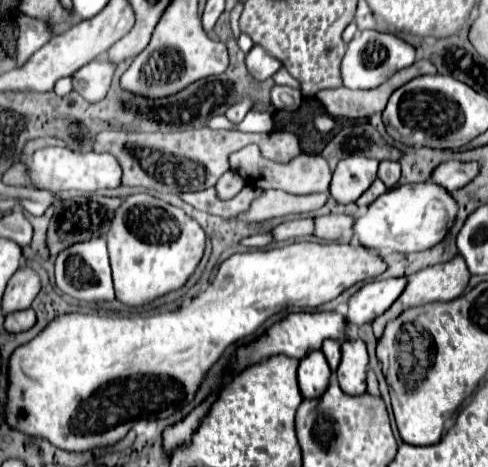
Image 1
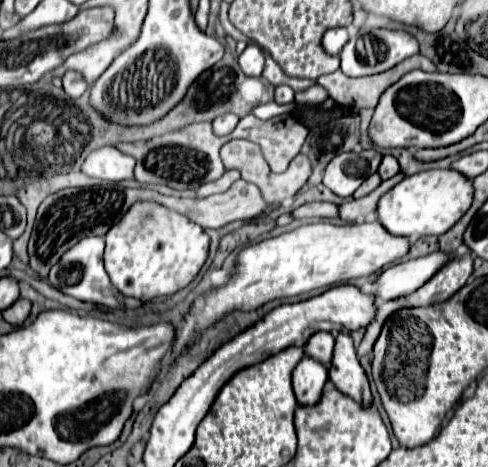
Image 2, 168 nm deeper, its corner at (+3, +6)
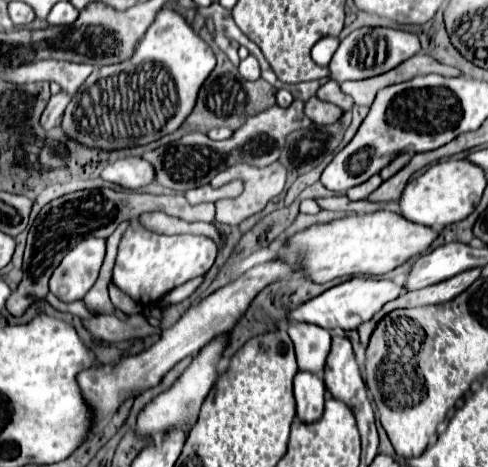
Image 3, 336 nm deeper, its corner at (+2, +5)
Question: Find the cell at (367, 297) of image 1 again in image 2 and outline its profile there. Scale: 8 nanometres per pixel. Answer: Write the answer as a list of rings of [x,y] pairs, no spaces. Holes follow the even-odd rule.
[[[431,252],[427,256],[395,264],[383,270],[383,274],[375,280],[375,296],[381,300],[407,296],[409,292],[415,292],[415,288],[421,288],[421,284],[431,280],[437,274],[437,270],[441,270],[449,260],[451,254],[447,252]]]

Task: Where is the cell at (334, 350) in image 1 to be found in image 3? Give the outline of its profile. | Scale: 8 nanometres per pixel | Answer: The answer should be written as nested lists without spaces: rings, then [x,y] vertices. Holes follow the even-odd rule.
[[[294,323],[290,325],[288,335],[296,347],[298,367],[322,377],[330,353],[330,331],[310,323]]]

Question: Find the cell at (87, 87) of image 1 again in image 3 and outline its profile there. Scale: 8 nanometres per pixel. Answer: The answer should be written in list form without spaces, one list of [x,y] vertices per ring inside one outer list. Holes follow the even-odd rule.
[[[58,93],[58,95],[52,95],[46,111],[42,113],[42,127],[44,129],[52,129],[56,123],[60,123],[62,119],[62,113],[66,111],[66,105],[70,101],[70,95],[68,93]]]

